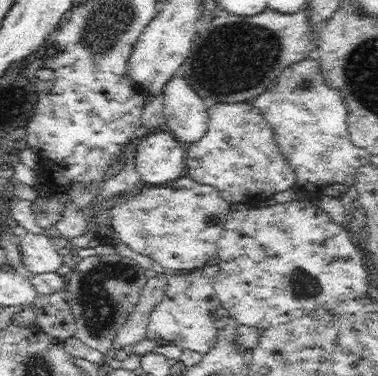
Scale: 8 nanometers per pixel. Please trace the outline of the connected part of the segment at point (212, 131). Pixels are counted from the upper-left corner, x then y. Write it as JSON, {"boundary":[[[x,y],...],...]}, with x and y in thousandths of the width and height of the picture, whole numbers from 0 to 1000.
{"boundary":[[[664,271],[640,274],[556,274],[550,285],[553,324],[542,362],[519,380],[489,386],[492,391],[492,468],[516,484],[561,495],[603,540],[683,537],[701,527],[714,527],[735,511],[783,500],[783,465],[778,452],[741,394],[725,348],[714,330],[704,327],[704,314],[693,298],[669,282]]]}

